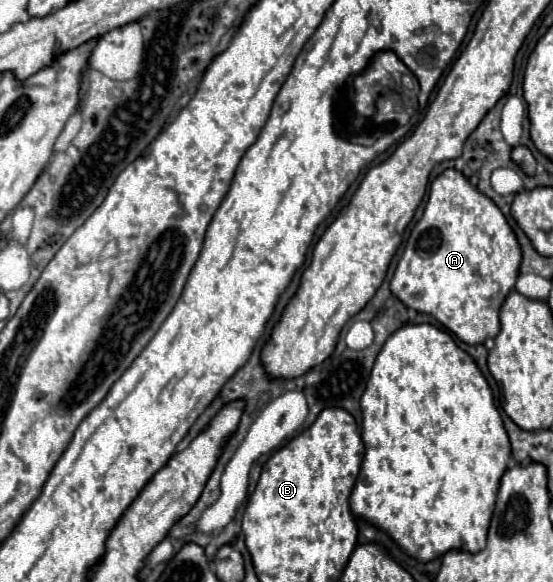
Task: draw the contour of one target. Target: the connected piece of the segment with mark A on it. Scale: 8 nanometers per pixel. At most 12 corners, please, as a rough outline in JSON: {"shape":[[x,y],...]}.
{"shape":[[458,169],[390,289],[460,341],[498,335],[522,251]]}

